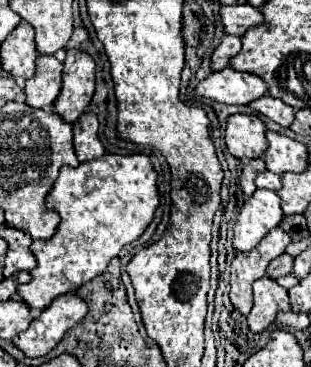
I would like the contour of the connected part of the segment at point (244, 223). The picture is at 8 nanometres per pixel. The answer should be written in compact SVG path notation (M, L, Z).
M257 189L249 201L243 203L233 227L233 247L237 251L251 251L273 227L283 219L281 199L275 191Z

